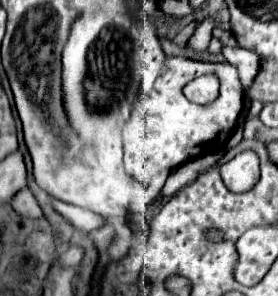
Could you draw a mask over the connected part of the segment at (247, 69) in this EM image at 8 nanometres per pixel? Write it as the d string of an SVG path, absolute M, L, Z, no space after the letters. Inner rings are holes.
M224 46L222 54L232 66L238 68L242 86L248 88L250 82L254 80L254 76L258 74L256 68L260 68L260 56L256 56L254 52L246 50L246 48L240 48L240 46Z

